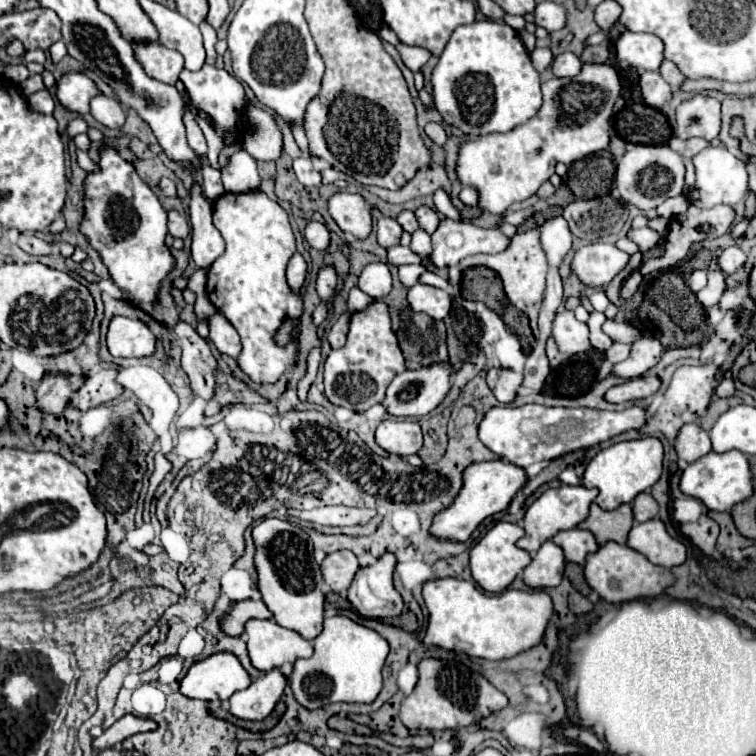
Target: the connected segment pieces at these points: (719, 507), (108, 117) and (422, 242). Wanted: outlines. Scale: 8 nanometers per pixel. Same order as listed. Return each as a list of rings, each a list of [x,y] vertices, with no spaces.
[[[730,450],[724,454],[708,452],[706,456],[688,464],[688,468],[684,470],[684,474],[680,478],[680,490],[686,496],[702,500],[706,504],[706,508],[710,508],[710,510],[728,512],[736,502],[750,498],[752,490],[754,490],[752,470],[750,470],[746,454],[742,454],[740,450]]]
[[[96,94],[90,100],[90,114],[108,128],[122,128],[126,122],[126,114],[124,114],[120,102],[106,94]]]
[[[416,230],[412,234],[412,242],[410,242],[410,250],[422,258],[428,258],[432,254],[432,242],[430,242],[430,234],[426,234],[424,230]]]

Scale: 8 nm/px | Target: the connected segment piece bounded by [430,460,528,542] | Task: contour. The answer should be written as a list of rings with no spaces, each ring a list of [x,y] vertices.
[[[480,462],[480,464],[470,464],[462,472],[462,488],[454,502],[440,510],[430,526],[430,536],[436,540],[448,540],[448,542],[466,542],[470,534],[478,528],[478,524],[496,512],[502,512],[508,508],[510,500],[514,494],[528,482],[526,472],[518,466],[512,466],[510,462]]]

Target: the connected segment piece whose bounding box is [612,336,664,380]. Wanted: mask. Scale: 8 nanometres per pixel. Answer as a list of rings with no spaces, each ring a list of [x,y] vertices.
[[[652,336],[642,338],[636,344],[632,344],[630,356],[624,362],[618,362],[612,366],[612,372],[626,380],[638,378],[660,362],[662,352],[664,352],[664,348],[658,338],[652,338]]]

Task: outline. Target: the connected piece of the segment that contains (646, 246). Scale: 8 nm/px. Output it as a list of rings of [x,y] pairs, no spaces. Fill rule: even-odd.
[[[644,226],[644,228],[630,228],[630,230],[626,232],[626,238],[632,240],[632,242],[636,242],[640,252],[652,250],[652,248],[662,240],[660,234],[658,234],[656,230],[652,230],[652,228],[648,228],[648,226]]]

